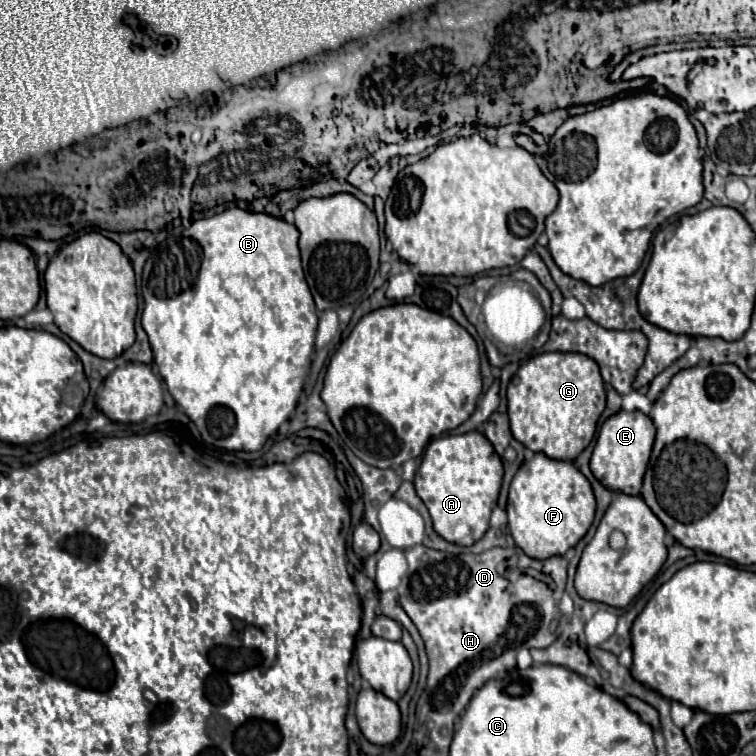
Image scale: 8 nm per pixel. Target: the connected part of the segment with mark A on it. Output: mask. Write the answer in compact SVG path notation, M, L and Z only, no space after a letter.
M478 433L442 435L428 443L422 463L414 475L416 495L428 507L434 531L448 543L470 547L488 531L492 507L498 501L502 485L502 461L488 439Z

